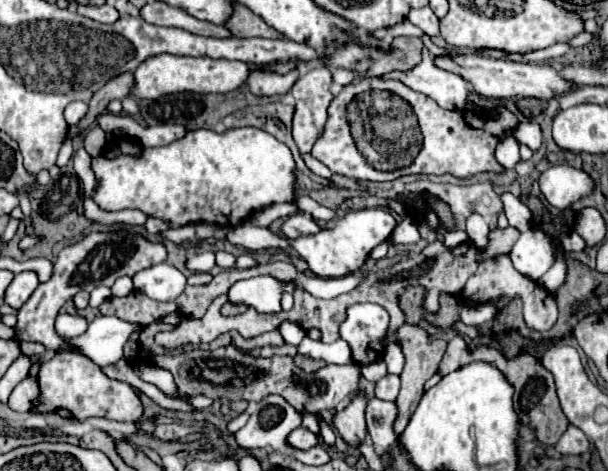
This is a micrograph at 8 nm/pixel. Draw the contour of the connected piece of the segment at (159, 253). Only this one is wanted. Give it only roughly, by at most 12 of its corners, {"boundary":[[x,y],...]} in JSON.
{"boundary":[[90,232],[20,308],[18,340],[70,350],[54,330],[78,292],[166,262],[166,246],[128,232]]}

